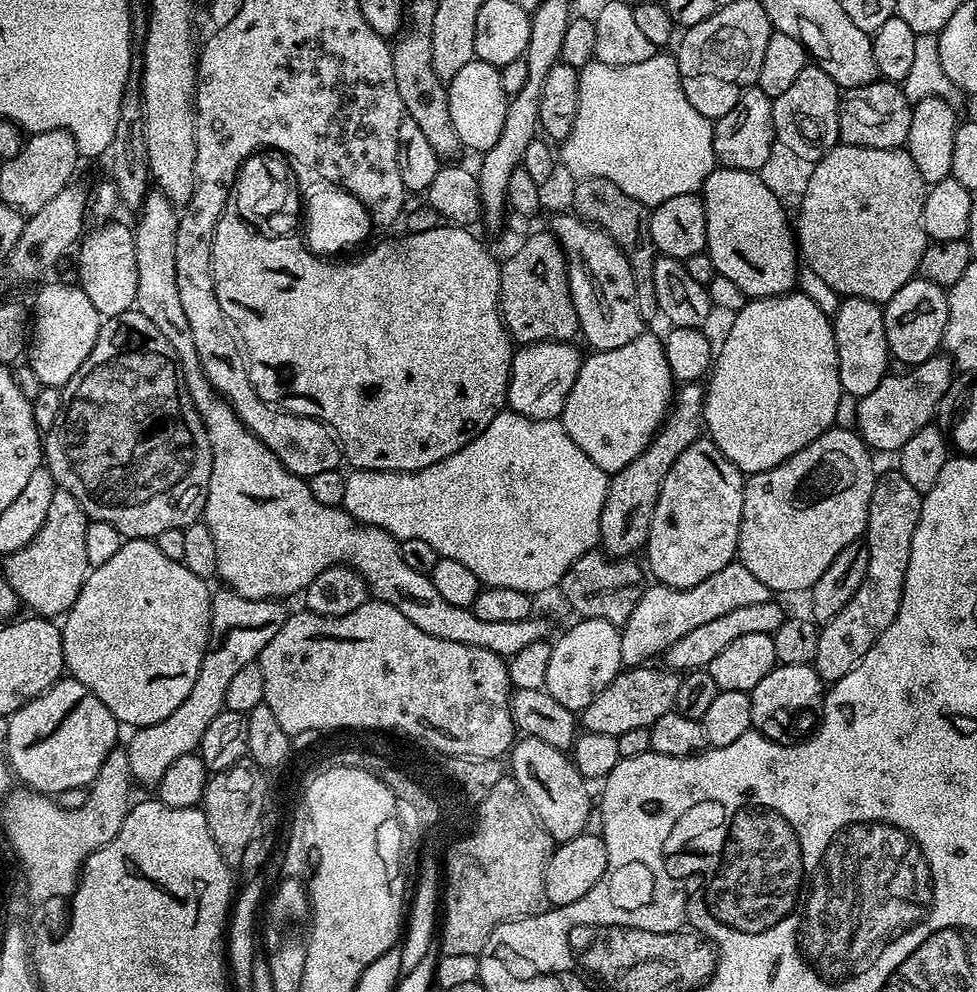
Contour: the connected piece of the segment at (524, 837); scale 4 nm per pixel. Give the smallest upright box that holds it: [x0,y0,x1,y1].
[438,778,554,956]

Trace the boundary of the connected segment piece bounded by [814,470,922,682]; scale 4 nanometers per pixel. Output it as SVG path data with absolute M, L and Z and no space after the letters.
M898 470L877 475L876 485L870 498L868 511L868 527L866 543L868 545L868 561L866 562L866 578L862 578L862 586L858 586L858 594L834 614L820 628L818 638L818 654L814 661L816 673L825 682L835 682L846 678L850 670L862 662L866 650L882 638L882 630L894 622L898 614L898 606L902 606L904 579L910 562L910 546L914 542L914 530L918 526L920 501L922 494L902 478Z

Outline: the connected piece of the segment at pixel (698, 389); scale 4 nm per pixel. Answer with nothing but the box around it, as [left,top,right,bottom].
[599,383,706,558]

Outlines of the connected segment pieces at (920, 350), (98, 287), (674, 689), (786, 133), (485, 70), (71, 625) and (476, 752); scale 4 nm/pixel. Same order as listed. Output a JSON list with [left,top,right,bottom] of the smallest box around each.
[[883,278,948,365],[78,222,138,318],[578,666,680,736],[772,66,842,162],[447,60,510,154],[60,539,212,729],[258,598,518,760]]

